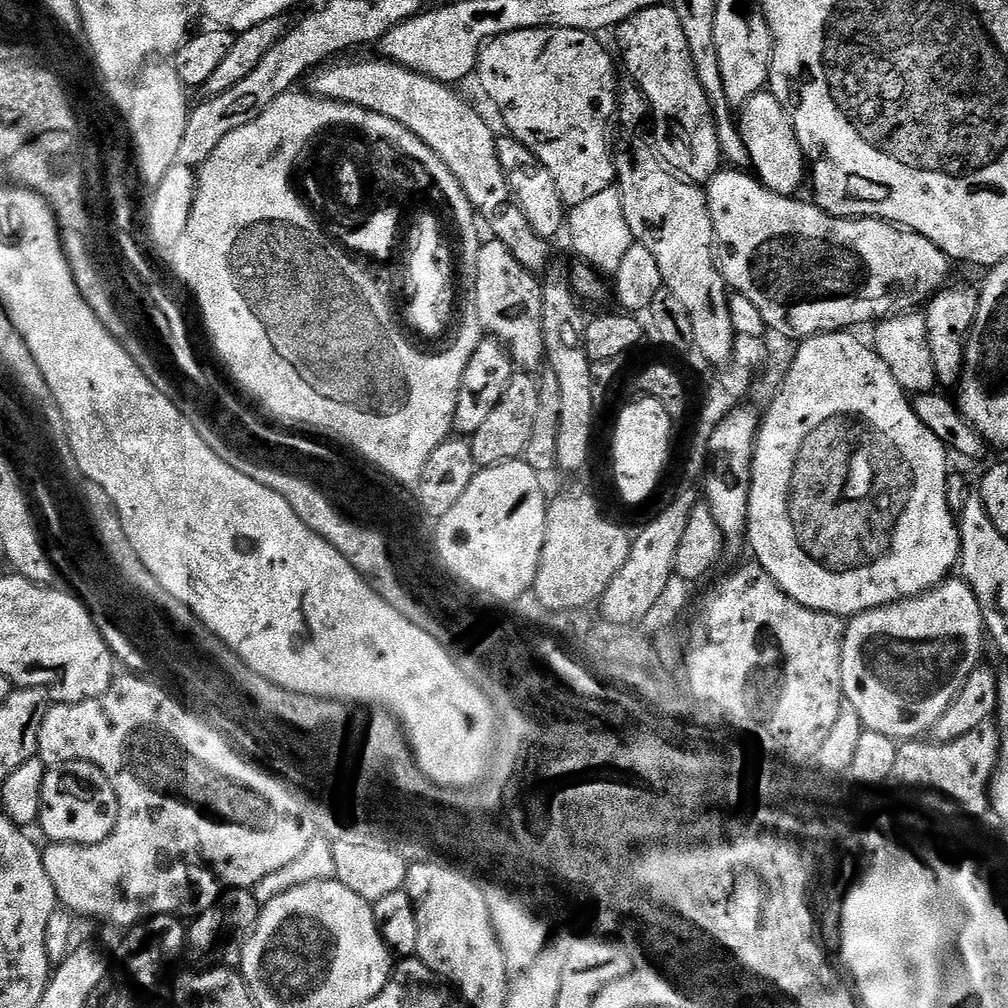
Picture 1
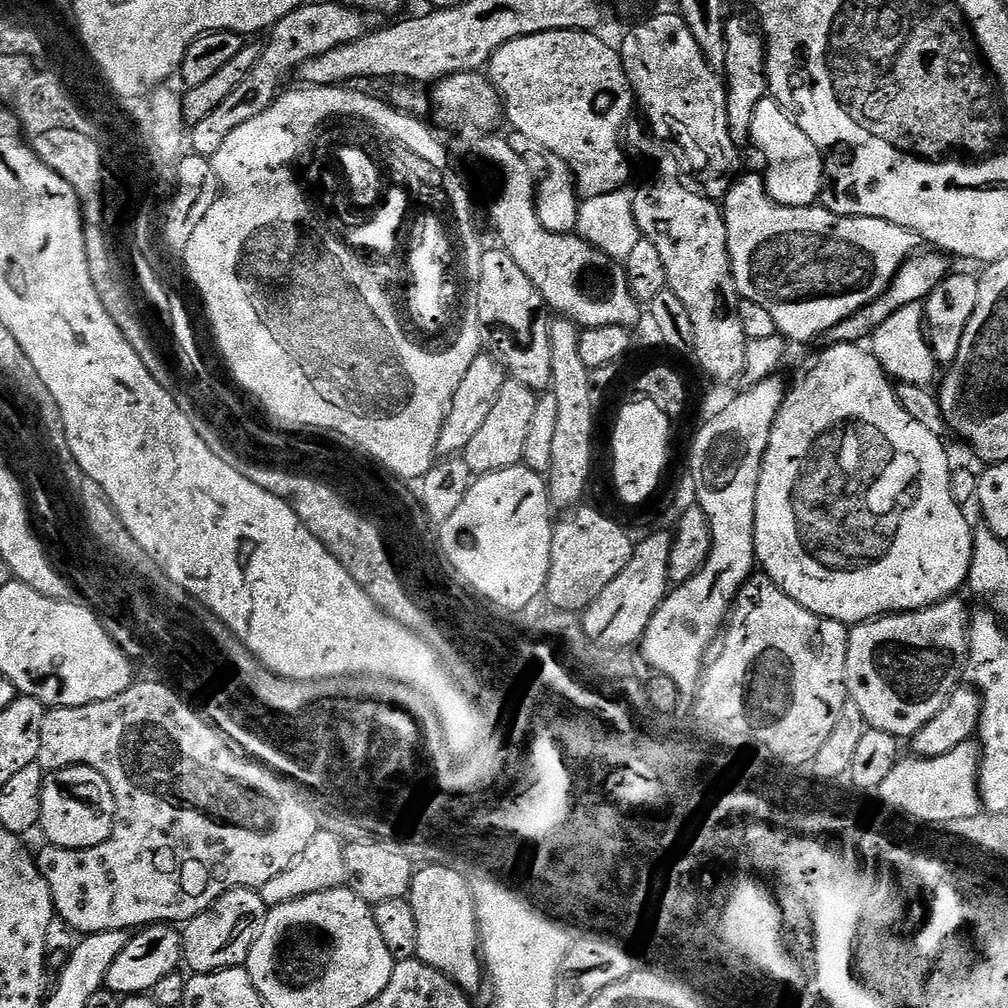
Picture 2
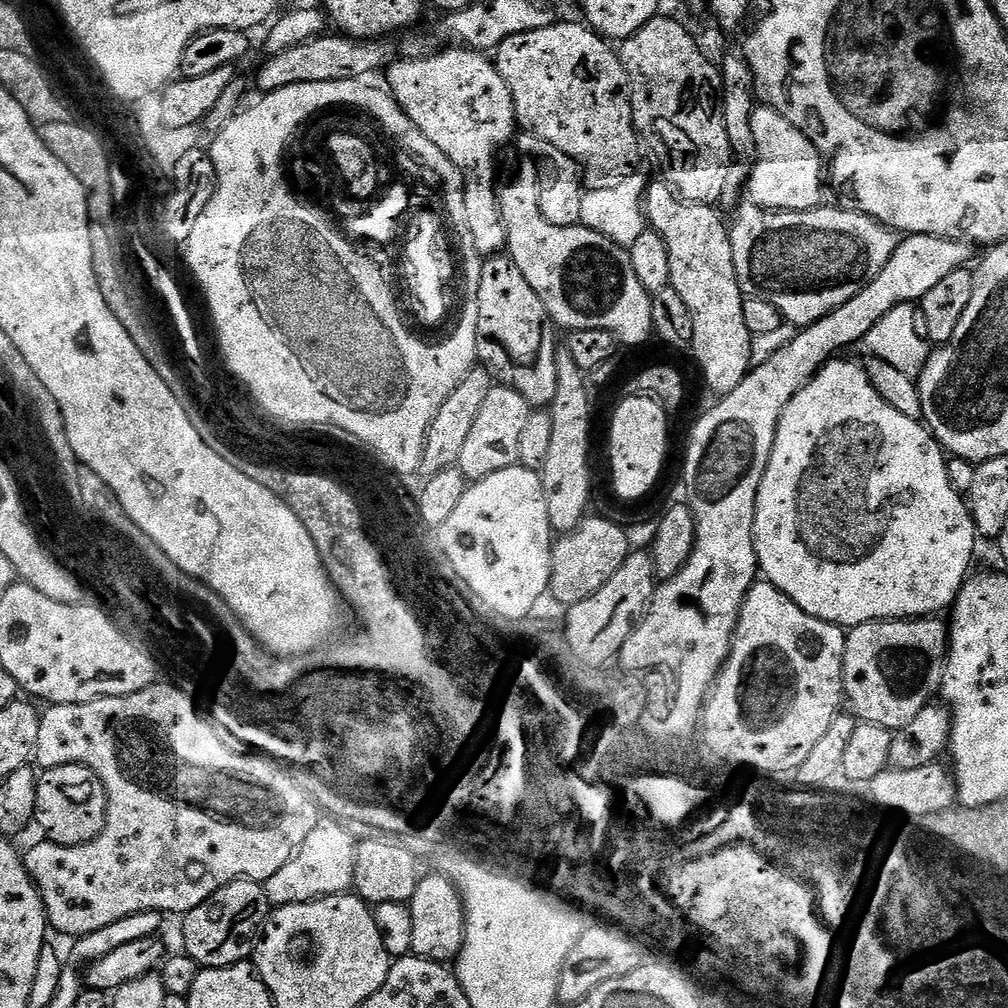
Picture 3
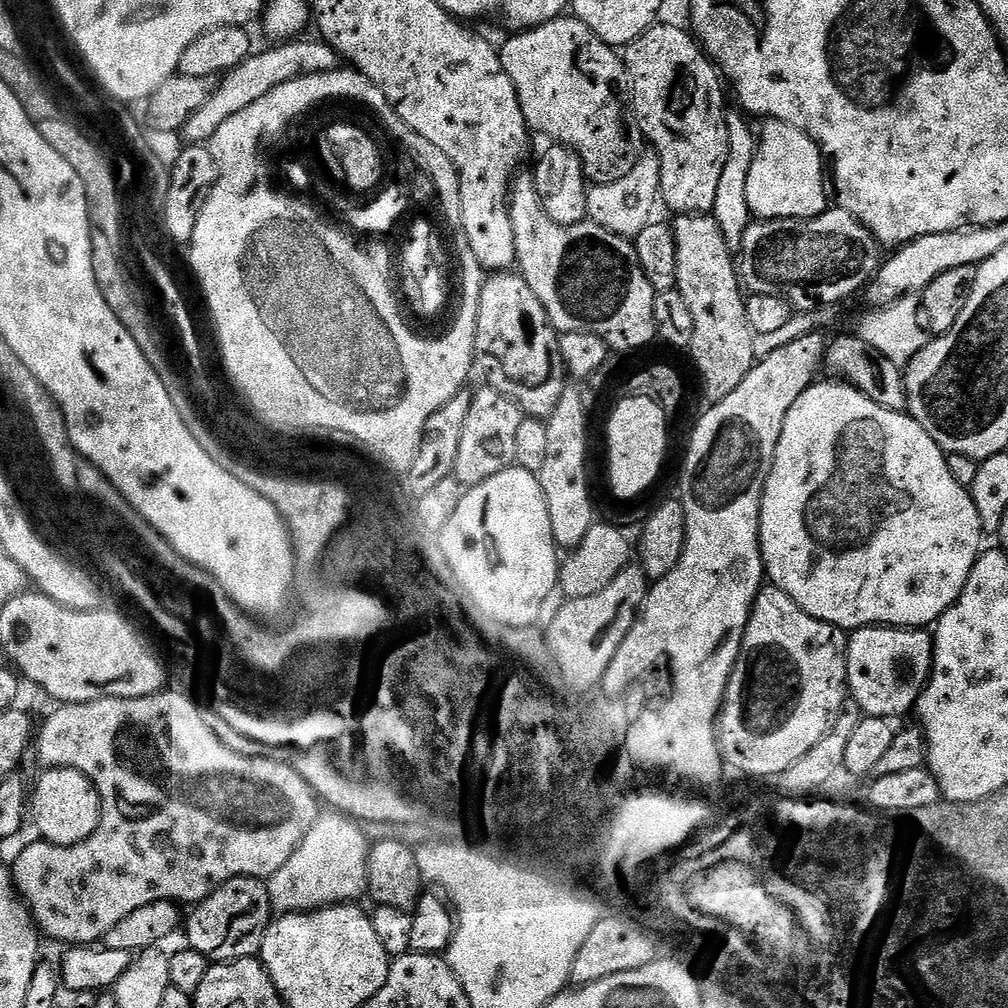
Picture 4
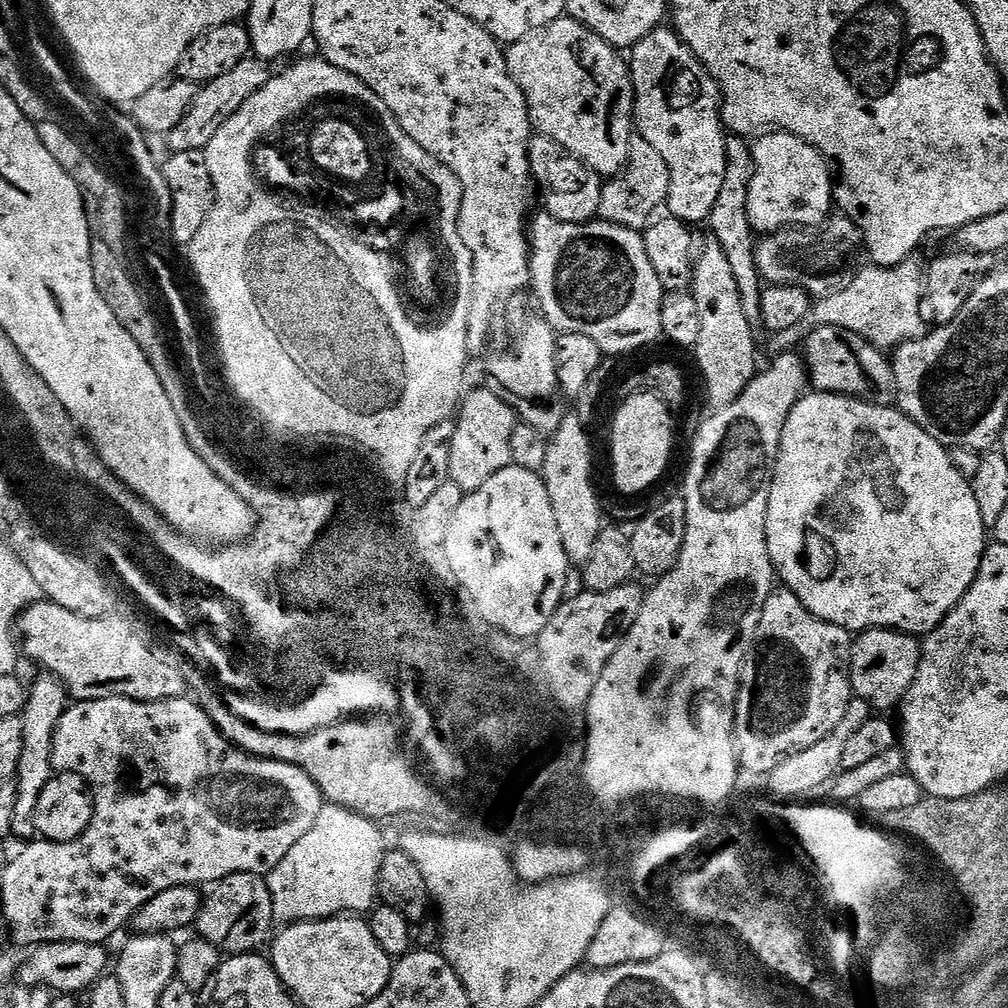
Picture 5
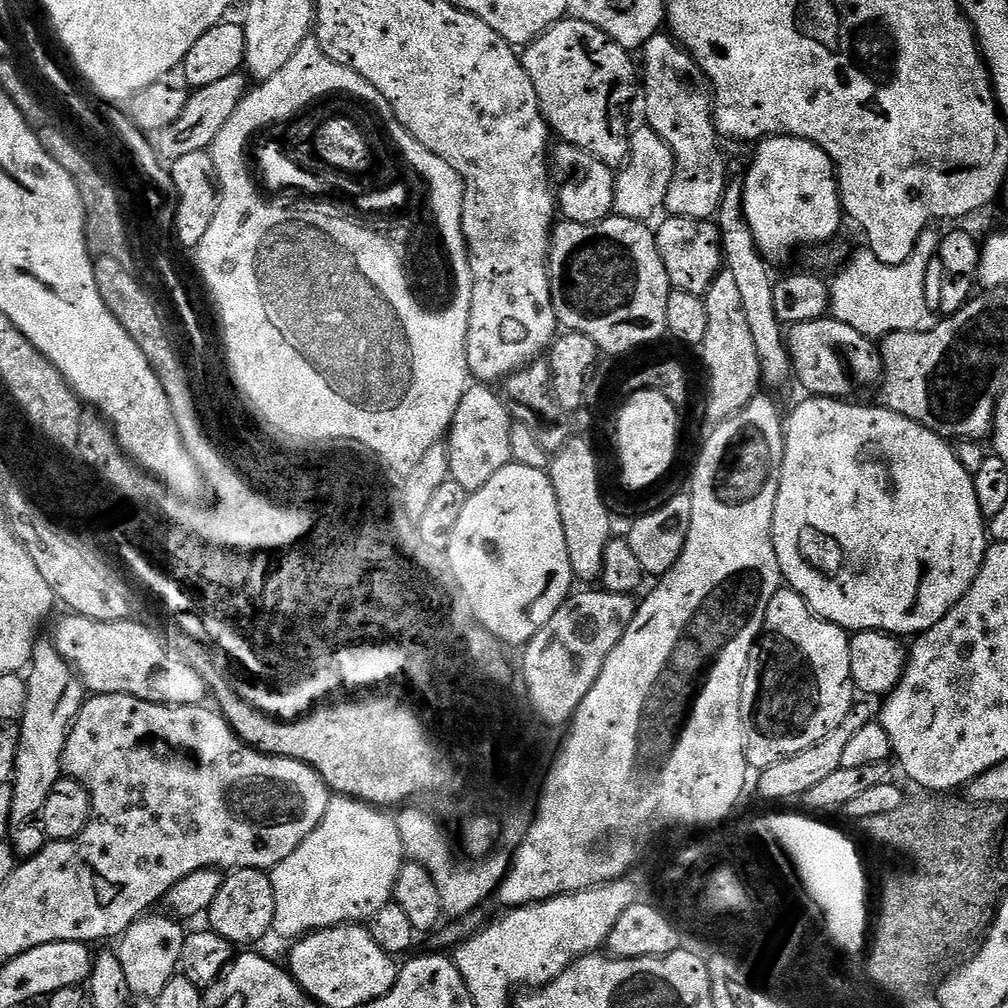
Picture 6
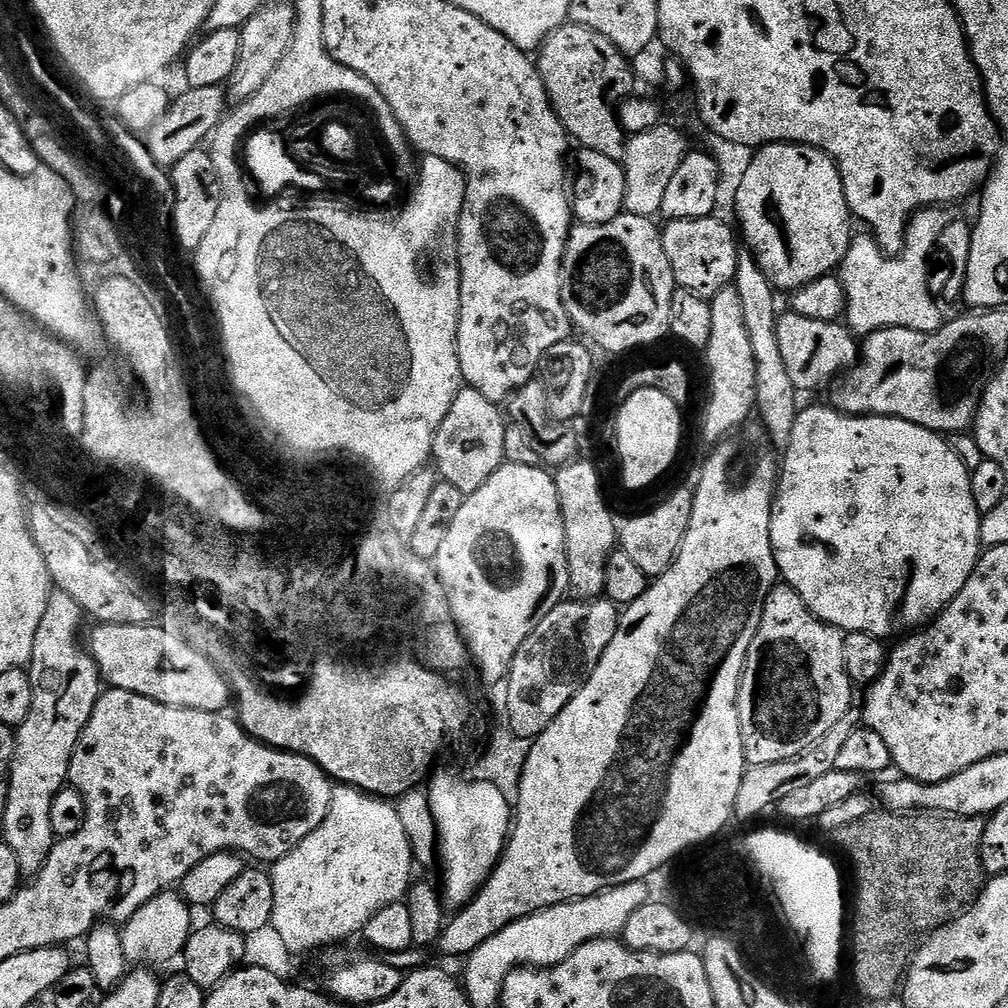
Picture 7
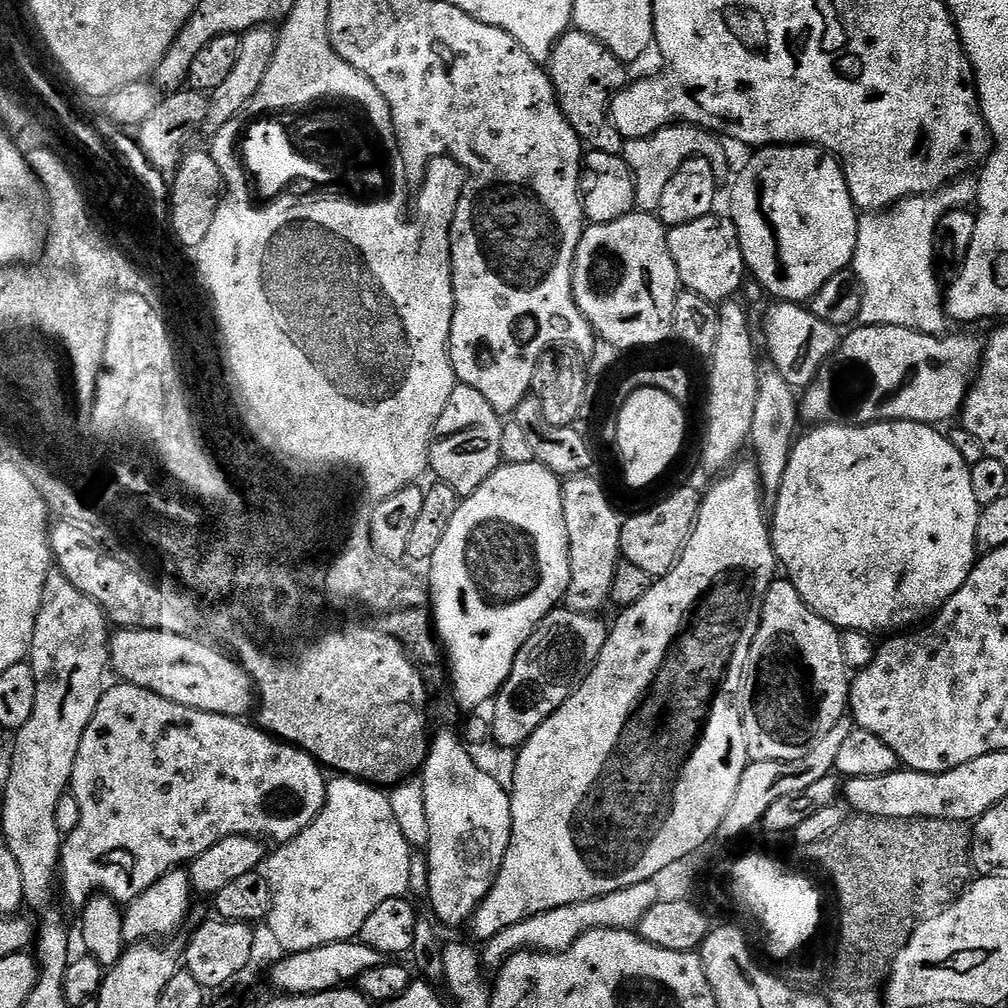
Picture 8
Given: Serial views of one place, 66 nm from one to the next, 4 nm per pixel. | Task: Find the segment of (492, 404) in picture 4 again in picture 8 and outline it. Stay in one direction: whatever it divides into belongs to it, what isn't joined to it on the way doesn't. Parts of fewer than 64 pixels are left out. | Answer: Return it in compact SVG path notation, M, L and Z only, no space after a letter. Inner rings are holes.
M457 383L454 394L450 394L450 399L446 401L446 410L442 410L432 431L433 441L428 446L428 466L431 475L436 475L433 477L439 483L453 488L461 498L474 494L474 490L478 490L478 486L482 486L482 482L486 482L486 478L490 478L490 474L494 474L502 463L500 455L504 426L505 421L501 413L496 412L494 406L490 406L490 402L486 402L486 398L482 398L482 394L474 390L474 386Z

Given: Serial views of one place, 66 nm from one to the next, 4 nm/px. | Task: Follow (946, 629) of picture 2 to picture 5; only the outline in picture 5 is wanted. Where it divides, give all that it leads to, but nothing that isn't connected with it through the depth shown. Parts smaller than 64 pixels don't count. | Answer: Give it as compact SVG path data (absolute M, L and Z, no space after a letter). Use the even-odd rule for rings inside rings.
M869 628L859 633L852 645L852 690L859 699L872 705L873 709L895 709L903 701L905 694L916 677L918 662L920 661L921 641L907 632L893 632L890 628Z

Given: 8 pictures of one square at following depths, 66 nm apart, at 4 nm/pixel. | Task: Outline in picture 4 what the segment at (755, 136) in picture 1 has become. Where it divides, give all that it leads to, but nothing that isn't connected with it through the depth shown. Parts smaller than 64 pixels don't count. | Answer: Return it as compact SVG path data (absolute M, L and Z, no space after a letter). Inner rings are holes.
M768 120L765 123L764 133L761 131L758 136L756 146L756 157L754 158L754 166L750 166L750 178L746 182L746 202L750 202L750 210L756 220L809 220L815 216L821 216L828 211L830 207L830 188L824 185L824 164L826 165L825 157L822 155L820 147L815 144L802 130L798 130L794 126L790 126L781 120Z

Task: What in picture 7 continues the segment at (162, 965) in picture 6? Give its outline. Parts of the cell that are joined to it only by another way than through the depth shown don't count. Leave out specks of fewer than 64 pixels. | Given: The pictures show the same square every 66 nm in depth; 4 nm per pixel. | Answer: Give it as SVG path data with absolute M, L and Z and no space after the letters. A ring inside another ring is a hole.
M169 890L150 898L146 906L142 906L130 919L123 921L120 937L129 965L157 966L156 964L170 963L175 956L177 959L194 931L191 911L193 909L179 891Z

